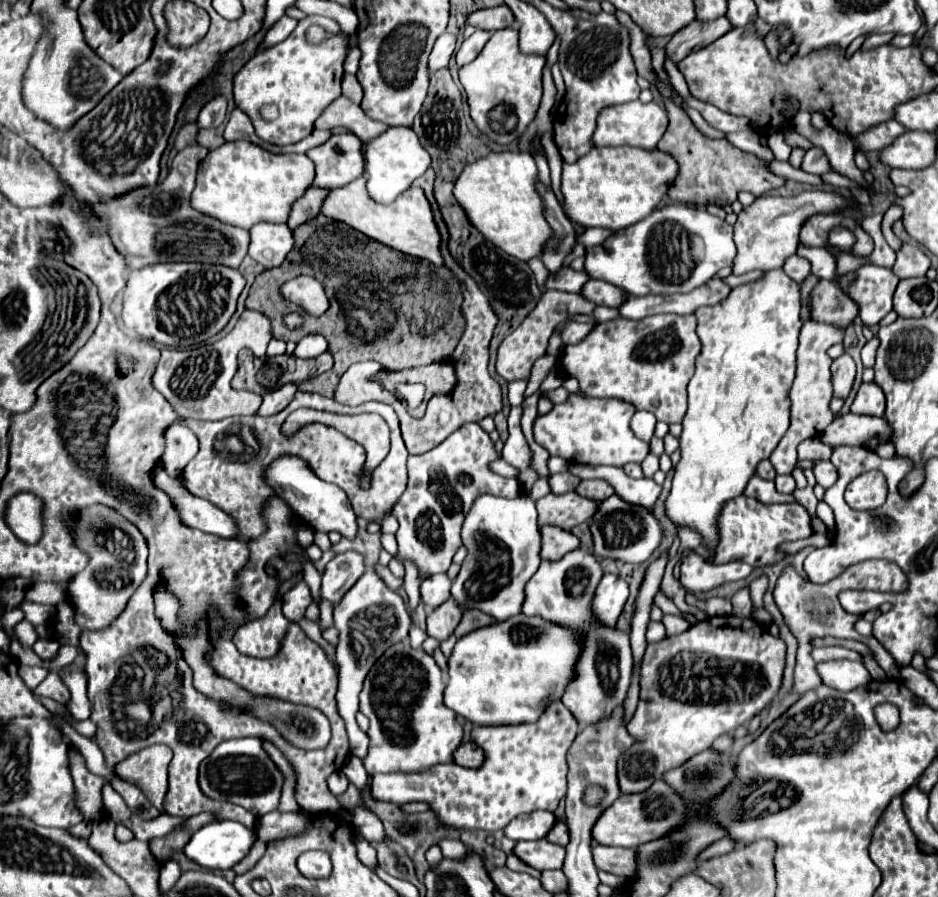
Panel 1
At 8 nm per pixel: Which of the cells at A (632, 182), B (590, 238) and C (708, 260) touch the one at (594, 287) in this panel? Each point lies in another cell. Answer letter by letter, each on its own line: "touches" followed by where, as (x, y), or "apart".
A: apart
B: apart
C: touches (611, 283)

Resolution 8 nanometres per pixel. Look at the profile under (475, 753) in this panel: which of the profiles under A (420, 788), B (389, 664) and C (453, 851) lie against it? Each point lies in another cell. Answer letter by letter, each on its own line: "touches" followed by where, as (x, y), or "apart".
A: touches (482, 762)
B: touches (454, 752)
C: apart

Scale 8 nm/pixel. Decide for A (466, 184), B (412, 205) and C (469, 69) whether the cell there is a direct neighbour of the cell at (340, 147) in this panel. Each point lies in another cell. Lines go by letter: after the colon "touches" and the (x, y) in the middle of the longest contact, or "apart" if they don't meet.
A: apart
B: touches (347, 183)
C: apart

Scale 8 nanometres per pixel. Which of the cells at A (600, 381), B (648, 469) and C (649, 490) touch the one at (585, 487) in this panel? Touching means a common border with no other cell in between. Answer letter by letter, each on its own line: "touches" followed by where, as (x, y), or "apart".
A: apart
B: apart
C: touches (610, 485)

